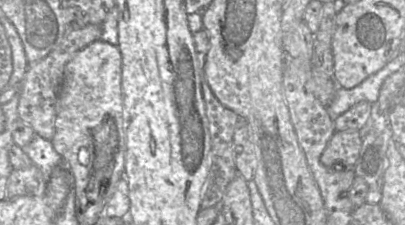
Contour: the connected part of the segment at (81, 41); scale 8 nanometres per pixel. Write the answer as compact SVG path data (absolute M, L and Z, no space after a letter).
M87 24L68 31L62 43L45 58L30 64L20 84L21 90L18 114L21 120L29 124L35 133L49 141L55 135L56 103L64 78L67 63L82 49L101 39L102 24Z

